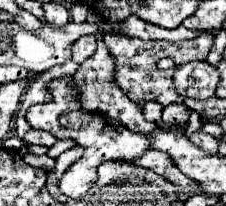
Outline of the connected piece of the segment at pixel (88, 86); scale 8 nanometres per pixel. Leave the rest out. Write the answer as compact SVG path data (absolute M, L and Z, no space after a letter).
M97 37L97 51L93 53L91 59L79 65L79 71L73 75L73 85L81 93L81 105L87 111L99 111L107 117L119 119L127 129L137 131L137 133L153 133L157 129L155 123L145 121L143 117L143 107L139 103L133 103L117 85L115 85L115 61L111 61L111 53L107 53L107 45L103 43L103 37Z

